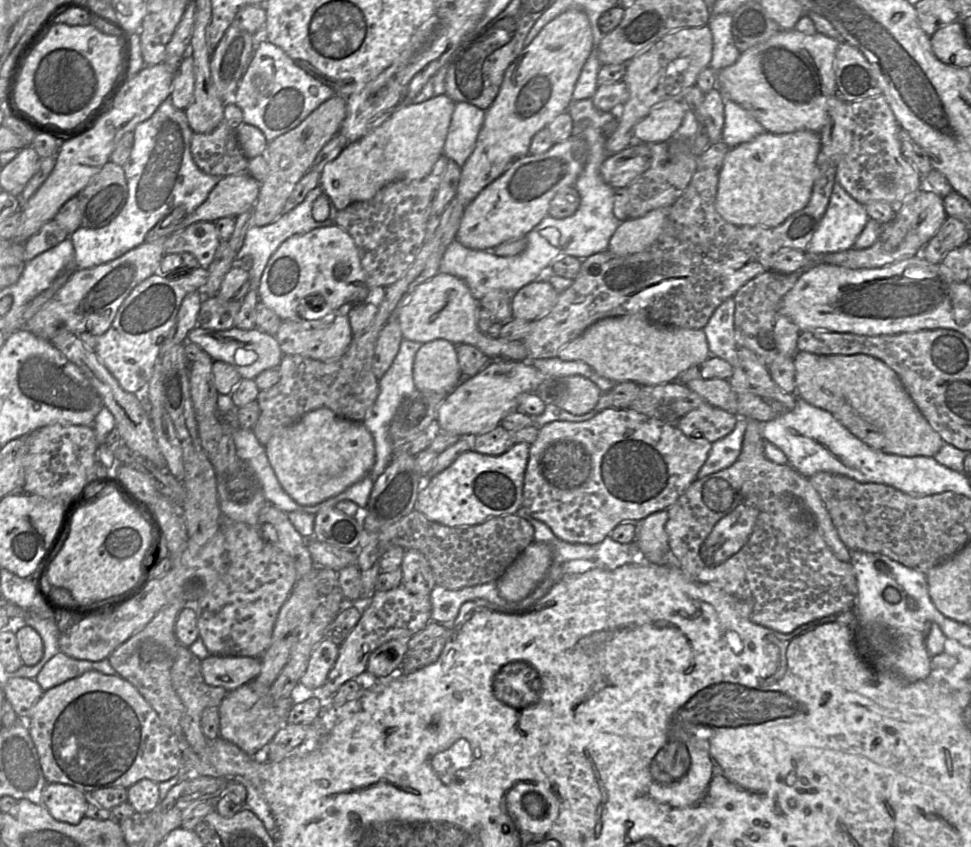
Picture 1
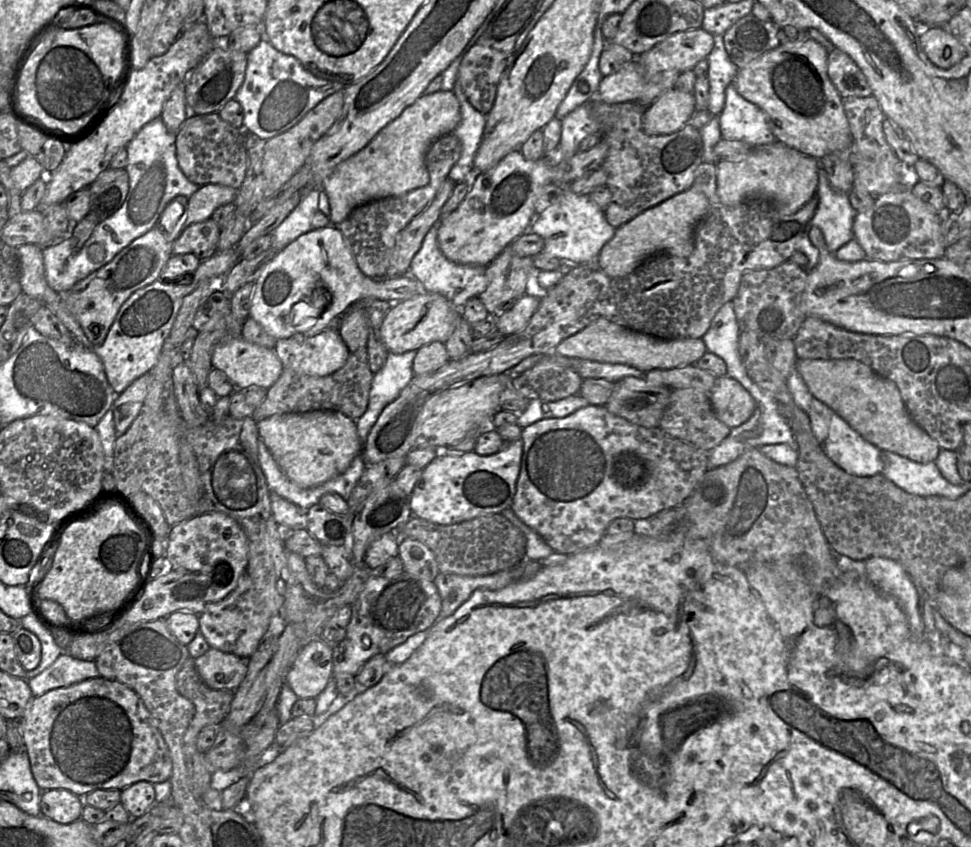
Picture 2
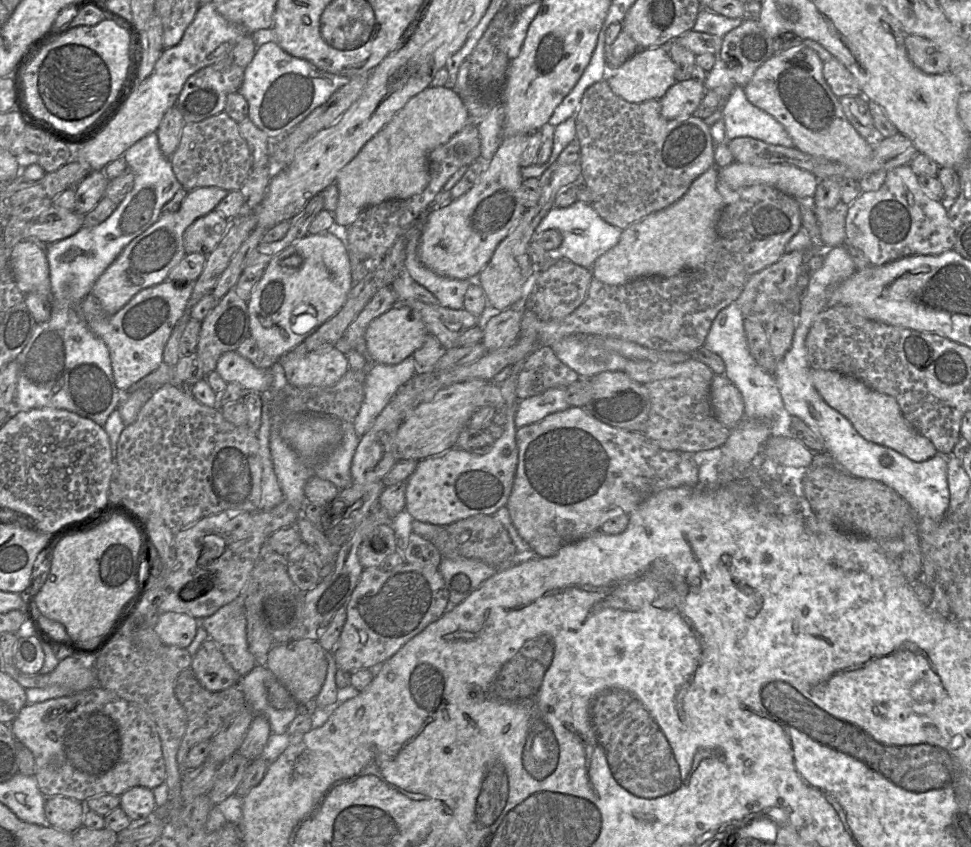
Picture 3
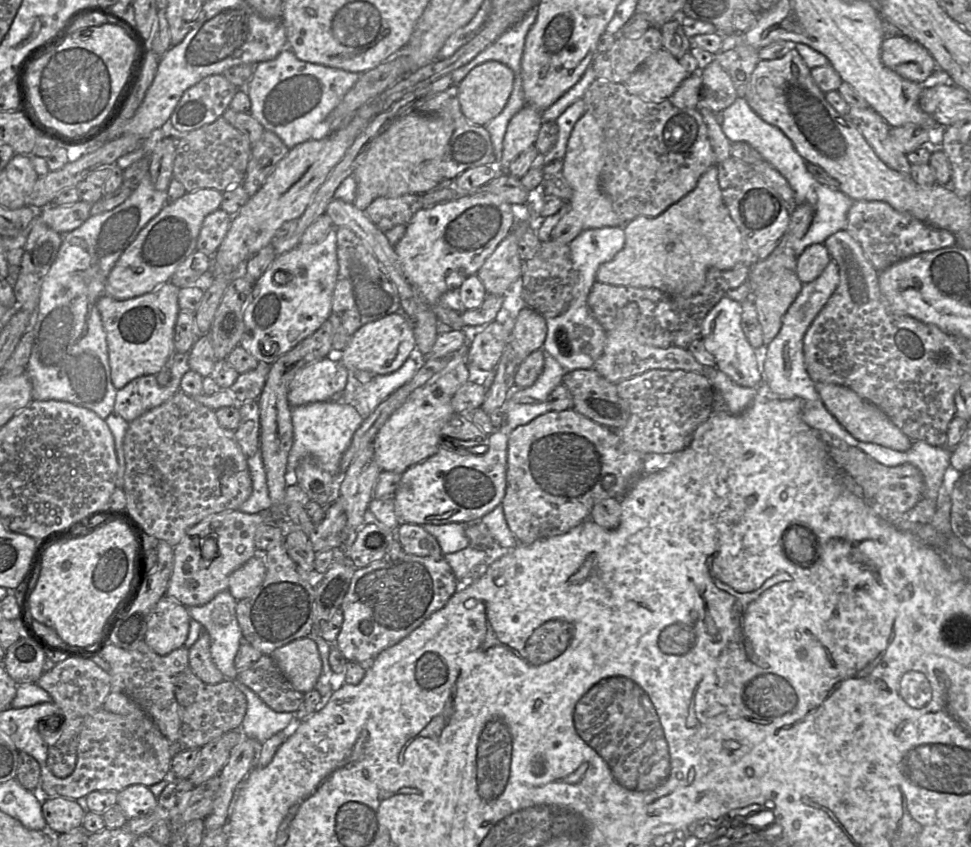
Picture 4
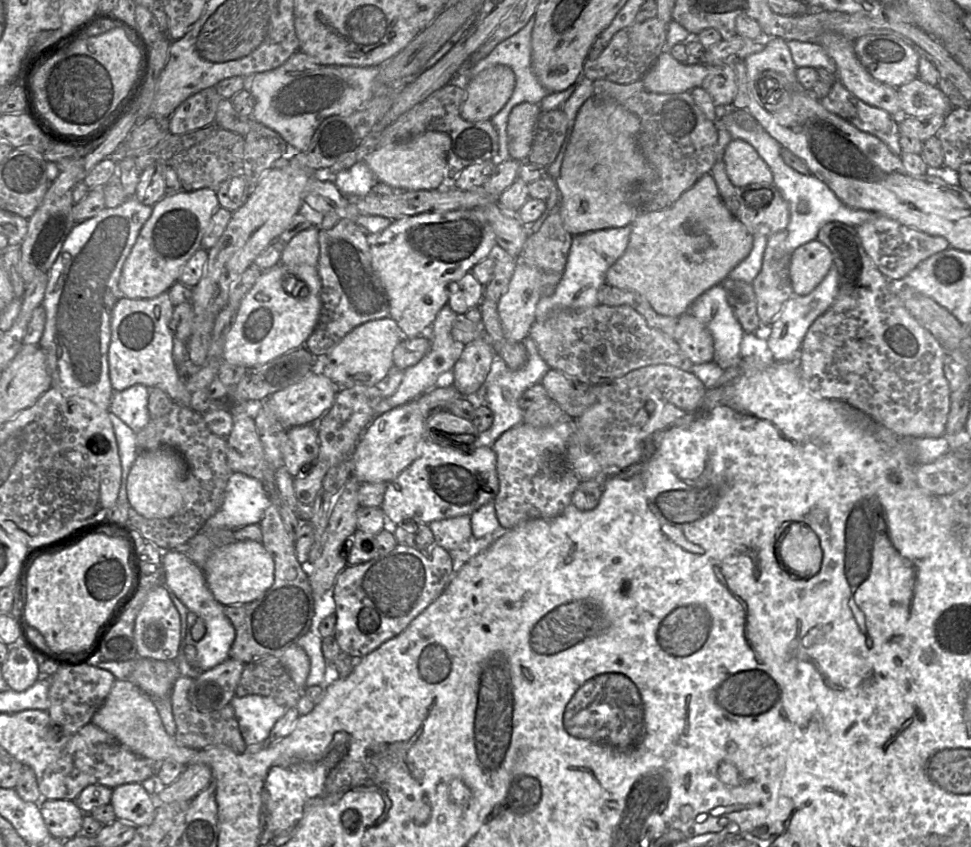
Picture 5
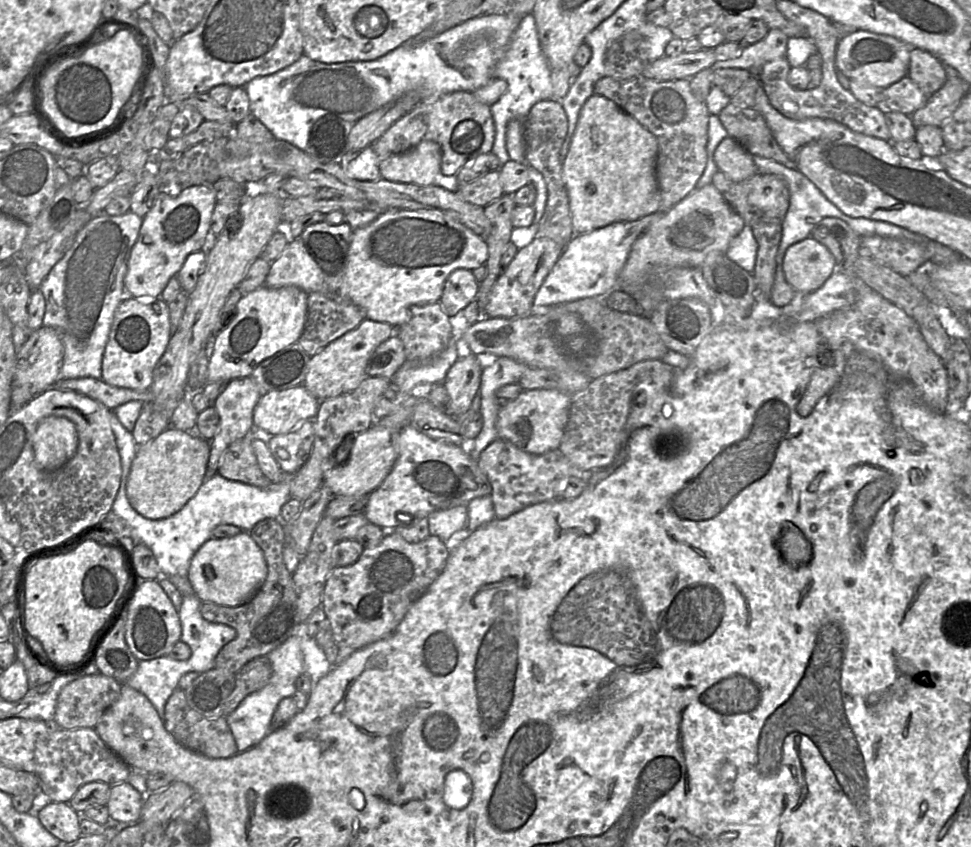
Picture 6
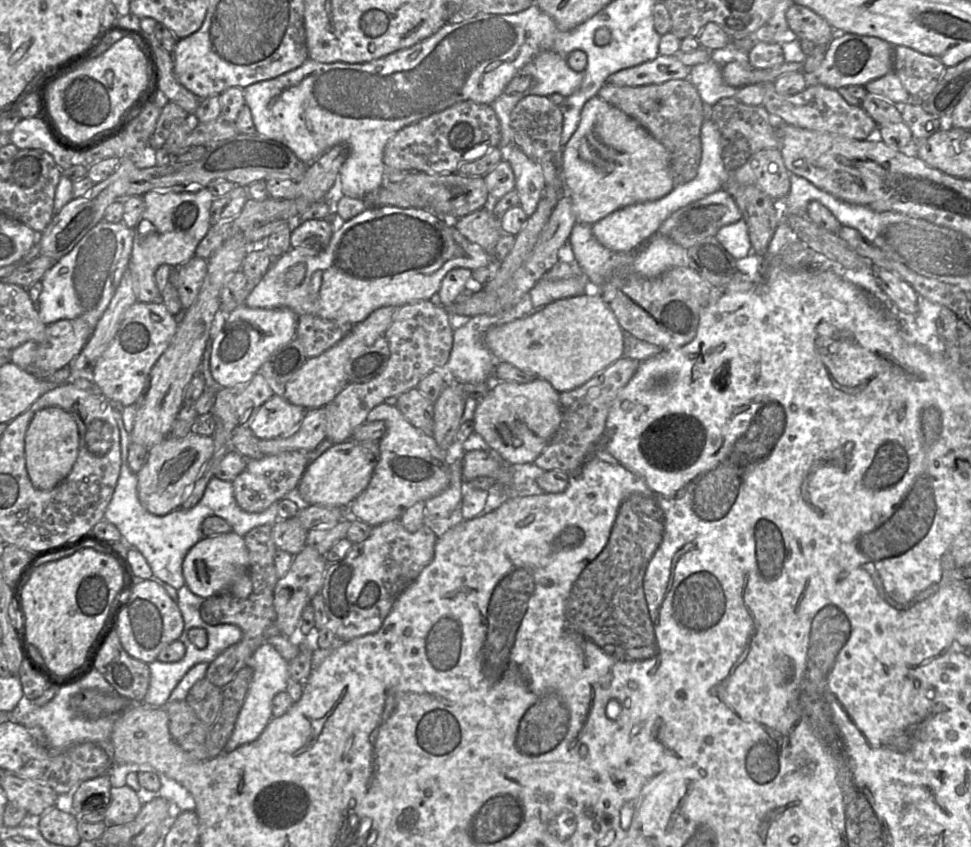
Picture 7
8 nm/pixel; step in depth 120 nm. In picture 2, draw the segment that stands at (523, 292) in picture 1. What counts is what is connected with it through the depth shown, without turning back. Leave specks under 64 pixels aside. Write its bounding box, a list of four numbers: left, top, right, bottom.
[491,293,540,337]

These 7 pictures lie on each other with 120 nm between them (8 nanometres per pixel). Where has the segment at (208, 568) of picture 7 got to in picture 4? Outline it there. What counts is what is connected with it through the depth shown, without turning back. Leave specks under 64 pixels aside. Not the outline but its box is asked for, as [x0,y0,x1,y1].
[228,555,265,601]

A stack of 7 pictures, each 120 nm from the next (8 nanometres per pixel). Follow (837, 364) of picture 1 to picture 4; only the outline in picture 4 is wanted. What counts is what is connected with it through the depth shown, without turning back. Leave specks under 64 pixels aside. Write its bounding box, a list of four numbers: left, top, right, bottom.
[816,384,913,451]

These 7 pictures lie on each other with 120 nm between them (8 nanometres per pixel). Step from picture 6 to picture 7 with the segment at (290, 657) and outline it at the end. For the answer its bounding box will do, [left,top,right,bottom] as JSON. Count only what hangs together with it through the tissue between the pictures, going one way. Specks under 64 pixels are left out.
[223,644,290,752]

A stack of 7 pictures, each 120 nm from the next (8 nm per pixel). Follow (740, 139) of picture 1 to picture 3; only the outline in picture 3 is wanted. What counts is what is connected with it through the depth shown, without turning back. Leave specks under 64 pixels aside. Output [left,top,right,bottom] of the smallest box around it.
[721,86,794,147]

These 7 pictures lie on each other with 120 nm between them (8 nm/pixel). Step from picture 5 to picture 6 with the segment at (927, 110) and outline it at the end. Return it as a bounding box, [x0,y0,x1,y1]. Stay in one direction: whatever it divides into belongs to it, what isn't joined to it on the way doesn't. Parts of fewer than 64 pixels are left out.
[876,76,927,116]

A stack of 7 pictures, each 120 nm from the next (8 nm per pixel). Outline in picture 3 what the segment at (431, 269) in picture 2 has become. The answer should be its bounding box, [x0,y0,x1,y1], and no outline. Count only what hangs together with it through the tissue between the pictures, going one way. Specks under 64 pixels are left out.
[404,220,476,310]

